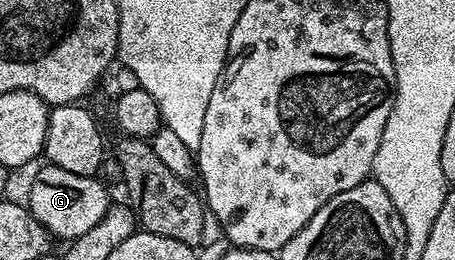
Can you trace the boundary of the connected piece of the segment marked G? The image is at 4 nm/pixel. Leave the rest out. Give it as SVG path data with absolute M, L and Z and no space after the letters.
M44 165L28 191L26 206L33 217L57 240L77 239L82 237L82 233L94 229L94 225L98 225L98 221L102 221L102 217L108 212L108 191L98 180L99 178L90 175L66 173L66 169Z

